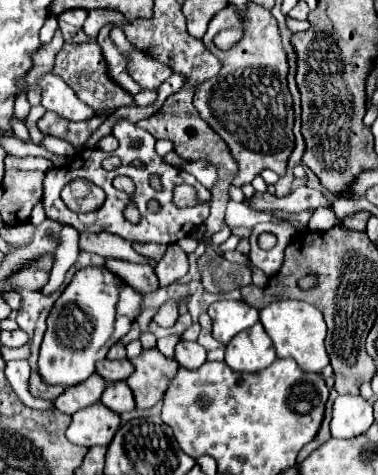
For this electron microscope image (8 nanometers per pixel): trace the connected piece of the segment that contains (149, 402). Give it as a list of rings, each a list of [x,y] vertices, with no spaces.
[[[159,348],[143,350],[133,358],[133,366],[135,372],[127,378],[127,384],[133,390],[137,408],[155,406],[165,396],[169,382],[179,370],[177,360],[163,356]]]

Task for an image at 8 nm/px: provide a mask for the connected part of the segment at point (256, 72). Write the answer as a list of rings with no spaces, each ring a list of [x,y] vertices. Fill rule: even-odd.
[[[229,4],[211,18],[203,42],[219,58],[221,72],[197,86],[193,104],[199,116],[229,146],[239,168],[233,184],[241,186],[245,182],[251,182],[263,168],[271,168],[279,176],[285,176],[287,160],[295,148],[295,112],[287,86],[287,54],[281,46],[277,20],[261,6],[247,4],[247,12],[241,14],[235,12],[235,8]],[[225,28],[243,28],[243,40],[239,40],[235,48],[219,50],[215,48],[213,38]]]

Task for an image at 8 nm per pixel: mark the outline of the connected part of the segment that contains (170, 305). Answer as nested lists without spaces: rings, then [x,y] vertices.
[[[169,300],[157,311],[154,321],[158,325],[168,328],[174,325],[178,316],[179,311],[176,303]]]

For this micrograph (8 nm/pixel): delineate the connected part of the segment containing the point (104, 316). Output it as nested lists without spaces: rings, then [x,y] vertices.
[[[101,268],[79,270],[47,318],[47,332],[37,362],[43,382],[51,386],[61,384],[65,388],[85,382],[95,372],[95,364],[105,358],[109,346],[129,332],[139,310],[141,294],[119,276]]]

